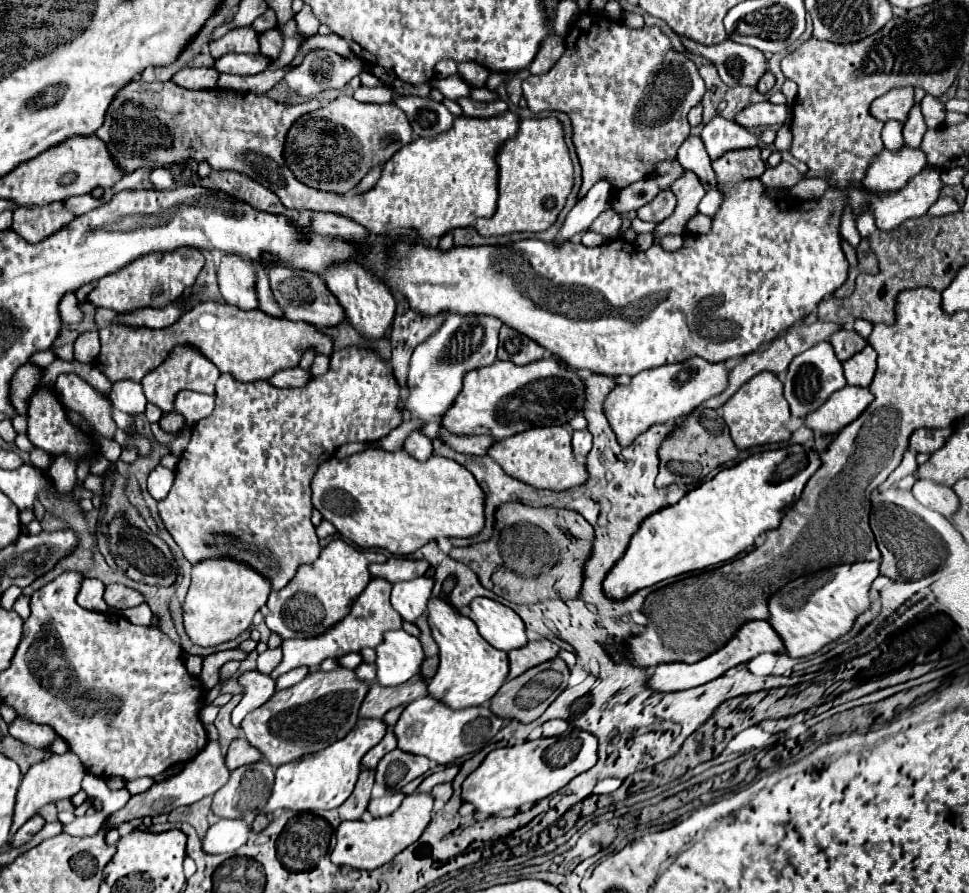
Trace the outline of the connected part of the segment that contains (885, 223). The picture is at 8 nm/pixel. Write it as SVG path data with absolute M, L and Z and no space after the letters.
M924 167L922 169L922 175L916 175L912 181L910 181L910 187L906 187L906 191L898 191L898 195L882 195L882 199L878 199L878 195L870 195L866 189L858 187L854 191L848 193L848 199L850 199L850 205L852 205L852 211L854 215L860 213L862 205L866 201L872 203L872 211L874 211L874 217L876 217L876 227L880 231L892 231L894 227L898 227L900 223L908 221L908 219L914 219L914 217L922 217L930 205L940 197L940 191L942 191L942 181L940 181L940 169L938 167Z

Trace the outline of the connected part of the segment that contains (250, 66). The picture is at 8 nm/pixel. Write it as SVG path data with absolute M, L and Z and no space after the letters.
M228 53L222 55L214 61L214 69L218 73L232 73L232 75L256 75L266 69L270 63L268 57L262 55L238 55L238 53Z

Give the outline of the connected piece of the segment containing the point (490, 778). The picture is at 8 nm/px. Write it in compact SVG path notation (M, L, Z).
M572 729L558 737L494 749L486 755L482 765L466 777L462 785L462 801L474 805L478 819L494 817L506 809L518 809L526 803L538 803L544 797L560 791L576 775L594 767L598 761L596 747L598 741L592 733Z

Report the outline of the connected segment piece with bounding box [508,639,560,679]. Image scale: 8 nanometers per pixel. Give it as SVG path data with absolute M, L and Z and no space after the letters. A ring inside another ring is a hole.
M532 641L532 643L526 643L524 647L520 649L514 649L508 653L508 661L510 661L510 671L508 671L508 679L514 679L518 677L520 673L524 673L526 669L530 667L536 667L538 663L542 661L548 661L548 659L554 659L556 653L558 653L558 645L552 643L552 641Z

